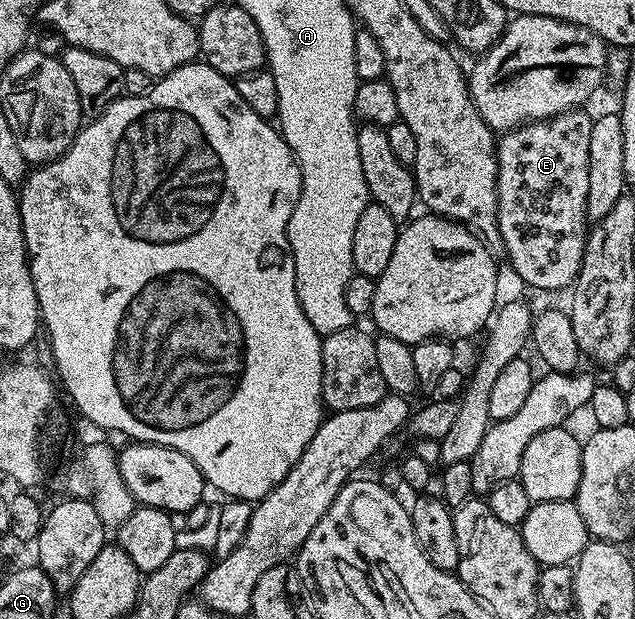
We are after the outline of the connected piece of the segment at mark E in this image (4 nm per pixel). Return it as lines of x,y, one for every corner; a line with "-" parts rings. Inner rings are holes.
576,109
573,111
562,111
560,115
554,115
548,119
536,119
533,123
524,123
521,127
515,127
512,131
502,132
498,136
495,144
495,156
497,157
497,221
499,222
499,240
501,247
507,250
507,259
511,262
511,267
515,270
515,275
523,283
528,283
531,287
536,287
539,291
559,291
562,287
570,288
575,282
575,278
579,275
579,270
583,264
583,254
587,252
587,237
589,234
589,220
587,217
587,198
589,197
589,133
593,122
592,116
586,115
586,110

